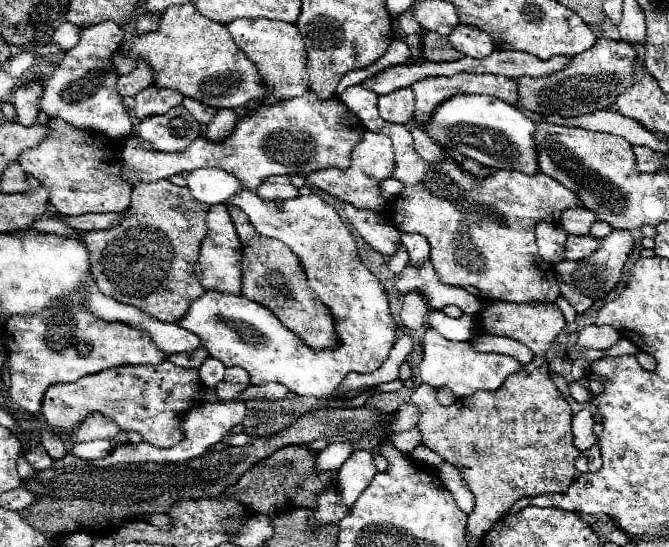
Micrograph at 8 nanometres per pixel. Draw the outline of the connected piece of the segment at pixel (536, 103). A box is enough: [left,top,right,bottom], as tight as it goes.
[518,40,638,116]

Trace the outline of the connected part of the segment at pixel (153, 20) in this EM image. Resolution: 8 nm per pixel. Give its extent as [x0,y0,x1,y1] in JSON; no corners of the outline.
[136,14,160,34]

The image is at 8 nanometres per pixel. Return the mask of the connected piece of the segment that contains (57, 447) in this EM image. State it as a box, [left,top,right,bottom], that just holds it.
[40,428,66,460]

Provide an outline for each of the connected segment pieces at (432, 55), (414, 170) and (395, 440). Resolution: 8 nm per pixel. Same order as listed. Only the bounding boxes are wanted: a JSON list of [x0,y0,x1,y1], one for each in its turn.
[[422,32,462,62],[340,84,582,304],[392,428,420,454]]

